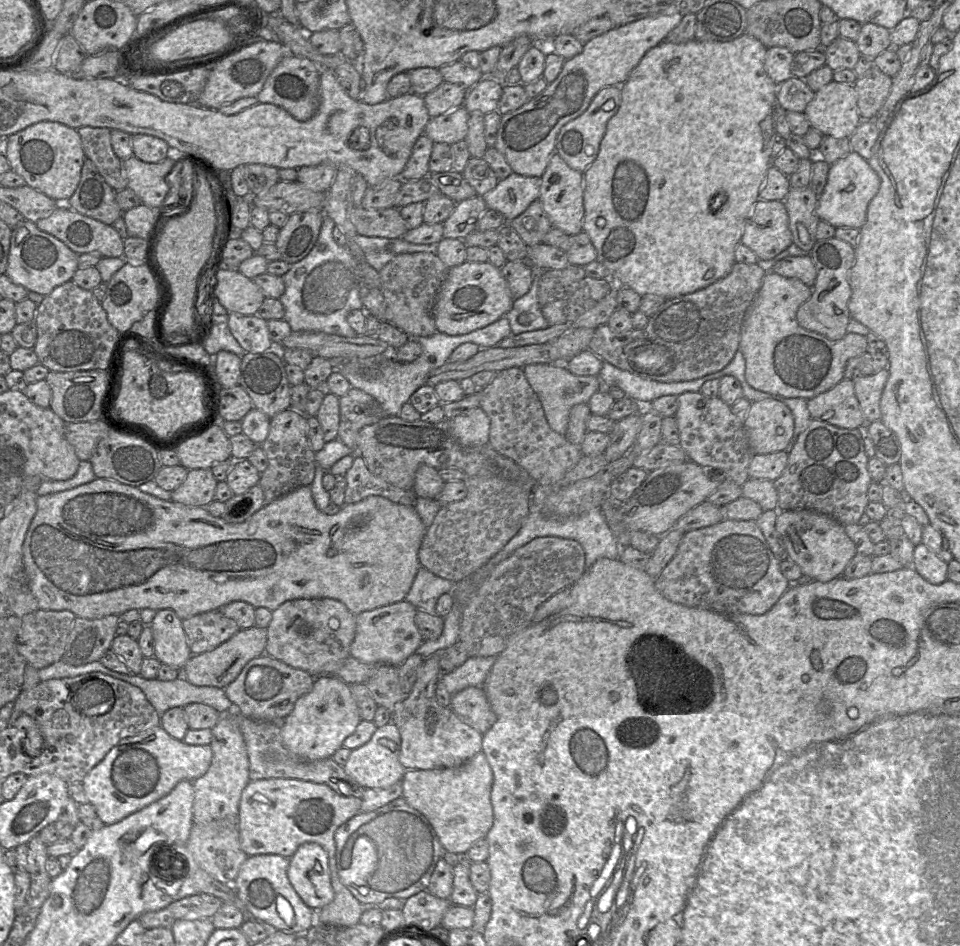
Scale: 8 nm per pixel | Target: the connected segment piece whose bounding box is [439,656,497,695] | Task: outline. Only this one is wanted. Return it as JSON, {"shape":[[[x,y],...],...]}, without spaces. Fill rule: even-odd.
{"shape":[[[497,656],[468,657],[451,672],[441,675],[439,681],[451,695],[470,686],[482,686],[496,658]]]}

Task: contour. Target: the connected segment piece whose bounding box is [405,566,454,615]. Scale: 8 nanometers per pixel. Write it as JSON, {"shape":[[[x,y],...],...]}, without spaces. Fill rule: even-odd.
{"shape":[[[420,566],[405,600],[417,609],[431,615],[437,615],[436,603],[438,598],[444,593],[452,593],[453,585],[454,582],[439,577],[425,567]]]}

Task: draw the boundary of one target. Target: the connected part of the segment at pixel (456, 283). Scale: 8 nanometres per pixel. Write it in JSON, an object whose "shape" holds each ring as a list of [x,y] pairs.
{"shape":[[[466,261],[448,271],[433,309],[436,329],[448,335],[468,334],[506,316],[514,301],[500,268],[489,261]]]}

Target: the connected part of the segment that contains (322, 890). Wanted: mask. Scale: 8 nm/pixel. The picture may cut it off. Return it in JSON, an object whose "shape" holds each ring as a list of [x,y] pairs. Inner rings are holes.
{"shape":[[[307,842],[297,848],[290,858],[287,876],[299,897],[312,910],[320,911],[333,901],[328,854],[318,843]]]}

